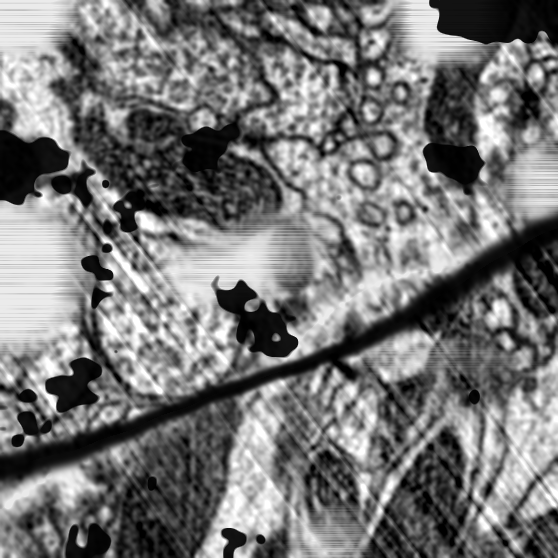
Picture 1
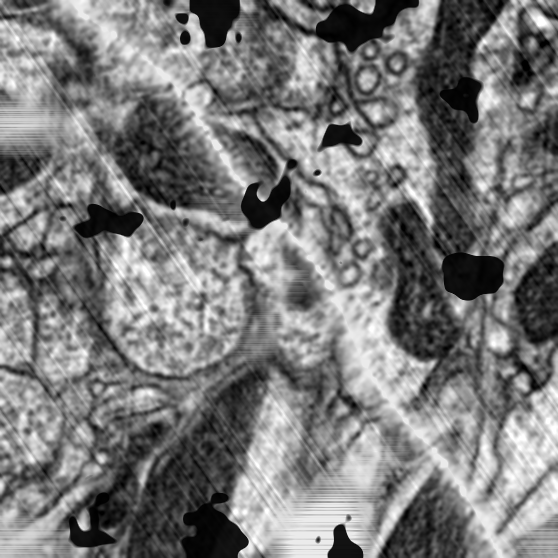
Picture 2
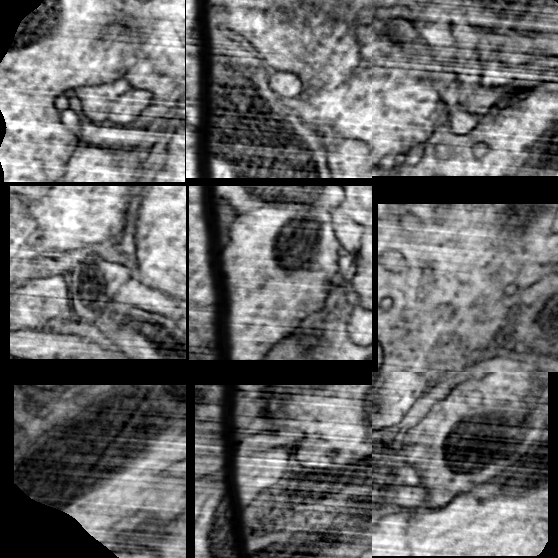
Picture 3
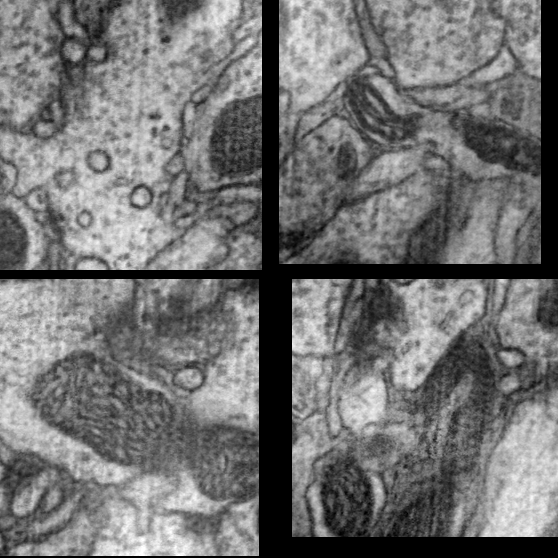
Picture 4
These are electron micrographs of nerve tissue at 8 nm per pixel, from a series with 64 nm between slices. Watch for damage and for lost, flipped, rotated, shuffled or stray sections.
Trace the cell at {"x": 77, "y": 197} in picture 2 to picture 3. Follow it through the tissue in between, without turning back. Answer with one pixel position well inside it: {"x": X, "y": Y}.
{"x": 167, "y": 94}

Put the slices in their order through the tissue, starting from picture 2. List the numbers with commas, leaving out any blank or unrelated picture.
2, 1, 3, 4

